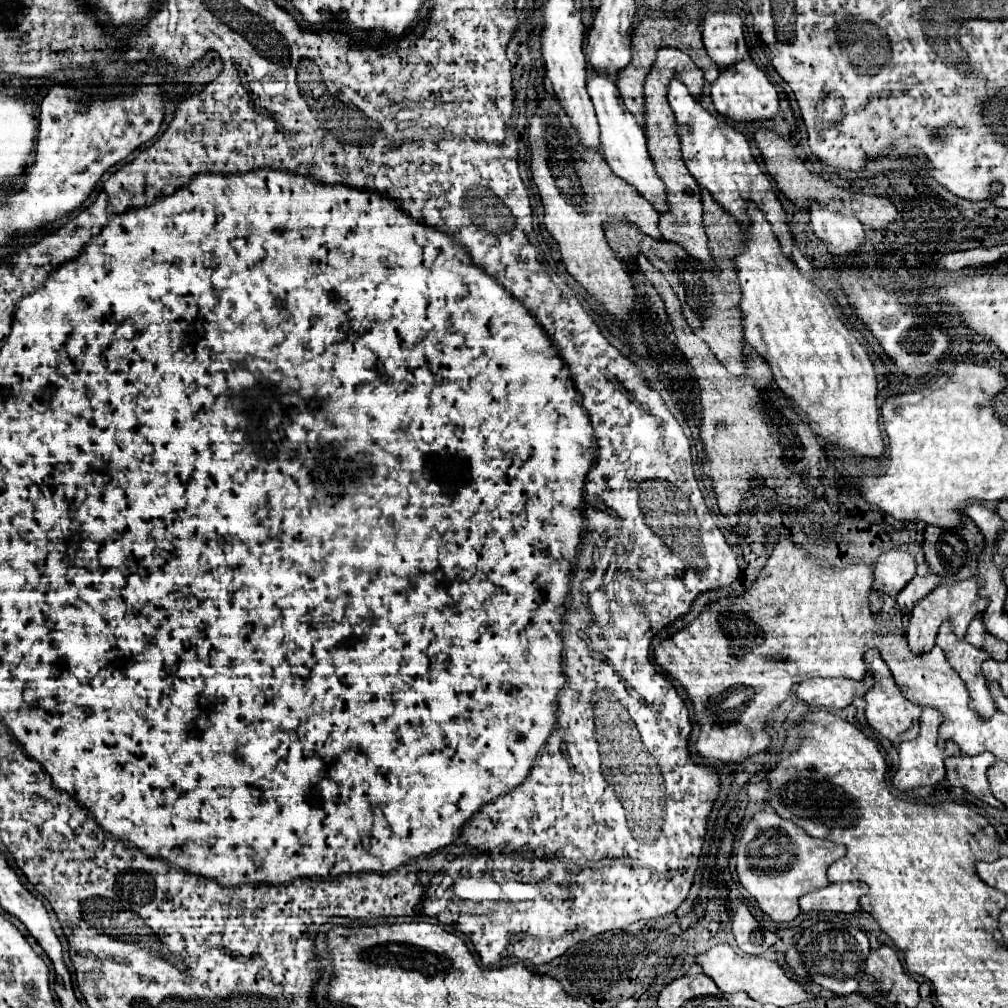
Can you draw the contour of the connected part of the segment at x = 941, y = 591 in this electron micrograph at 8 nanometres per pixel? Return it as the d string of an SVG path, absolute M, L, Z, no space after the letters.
M966 579L966 581L958 581L954 585L940 585L936 587L932 593L928 593L922 601L918 601L910 613L910 627L908 627L908 645L910 651L914 655L922 655L926 651L930 651L934 647L934 639L938 635L940 625L950 619L952 621L952 631L958 639L964 639L964 633L968 629L968 623L984 611L984 607L988 605L988 599L982 599L978 595L978 585L976 579Z

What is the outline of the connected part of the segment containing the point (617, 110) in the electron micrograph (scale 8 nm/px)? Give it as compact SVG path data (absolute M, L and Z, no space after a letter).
M592 73L588 79L588 93L592 97L598 123L600 123L600 141L602 141L602 157L610 165L612 173L624 179L628 185L636 189L638 195L648 199L648 203L658 213L668 213L668 191L666 185L660 181L654 163L650 159L650 153L646 149L646 137L642 127L636 123L634 115L624 107L624 101L620 99L620 91L612 79L604 79L604 75Z

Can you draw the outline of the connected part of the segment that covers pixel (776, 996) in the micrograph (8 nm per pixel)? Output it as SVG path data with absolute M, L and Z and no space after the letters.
M726 943L716 945L708 953L698 955L696 963L704 969L704 973L708 977L714 979L714 983L718 985L720 991L724 991L724 993L746 991L750 999L754 999L762 1005L772 1003L772 1005L780 1005L780 1007L790 1007L790 1005L814 999L814 995L810 991L806 991L800 983L792 981L776 961L770 961L766 957L742 957Z

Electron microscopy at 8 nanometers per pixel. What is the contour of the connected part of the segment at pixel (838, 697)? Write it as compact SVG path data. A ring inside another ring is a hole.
M872 675L864 681L852 679L806 679L798 687L798 697L810 707L836 707L842 709L850 705L856 697L864 697L866 691L874 685Z

